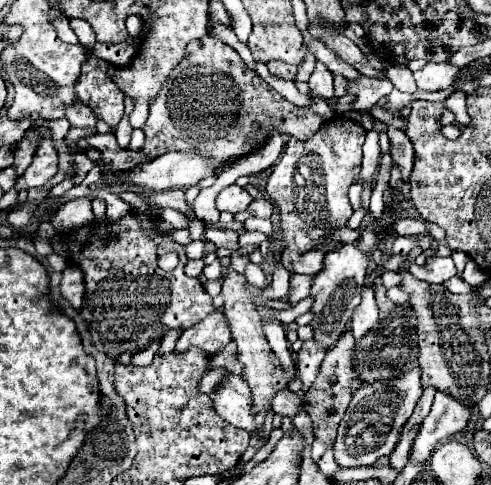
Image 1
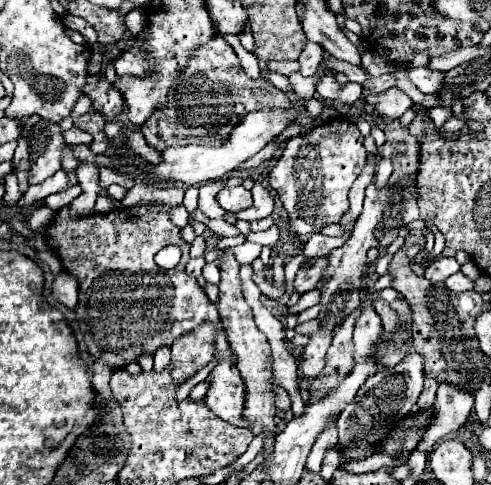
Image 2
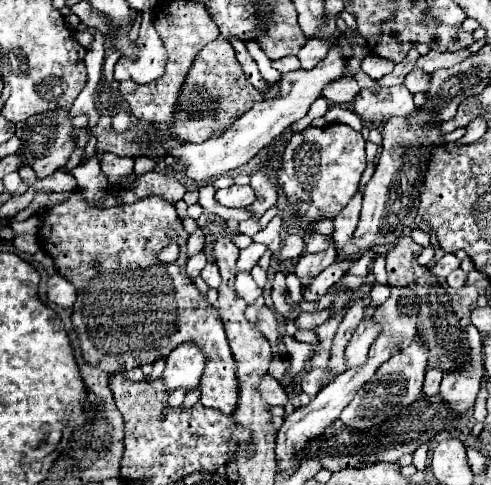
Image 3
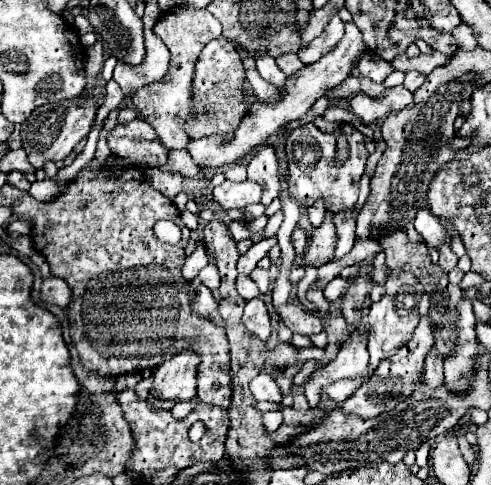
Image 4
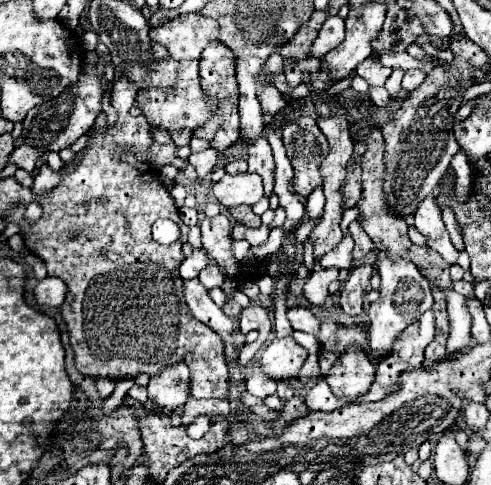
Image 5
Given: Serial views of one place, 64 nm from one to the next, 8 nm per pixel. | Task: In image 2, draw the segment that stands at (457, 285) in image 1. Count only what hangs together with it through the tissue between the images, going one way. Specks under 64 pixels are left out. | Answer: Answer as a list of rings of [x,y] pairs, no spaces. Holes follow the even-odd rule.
[[[462,272],[452,274],[452,276],[446,280],[446,286],[448,286],[450,290],[454,290],[454,292],[464,292],[464,290],[472,290],[472,288],[474,288],[472,280],[470,280],[468,276],[464,276]]]

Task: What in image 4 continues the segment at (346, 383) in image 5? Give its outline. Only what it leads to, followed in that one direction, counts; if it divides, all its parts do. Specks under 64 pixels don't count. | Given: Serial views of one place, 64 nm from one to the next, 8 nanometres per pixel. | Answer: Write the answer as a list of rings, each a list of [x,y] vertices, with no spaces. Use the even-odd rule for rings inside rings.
[[[352,334],[342,350],[338,352],[338,356],[334,358],[334,362],[330,362],[324,368],[318,368],[314,374],[310,376],[304,384],[304,394],[308,399],[311,407],[315,407],[319,400],[319,391],[321,387],[334,384],[342,378],[360,378],[362,384],[368,382],[370,374],[368,374],[368,350],[366,350],[366,338],[368,334]]]

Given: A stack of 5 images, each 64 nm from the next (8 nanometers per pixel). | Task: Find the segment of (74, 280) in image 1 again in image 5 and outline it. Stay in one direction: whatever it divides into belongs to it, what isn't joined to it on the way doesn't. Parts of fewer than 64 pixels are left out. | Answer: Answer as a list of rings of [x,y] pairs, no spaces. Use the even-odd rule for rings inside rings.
[[[44,278],[36,284],[34,296],[40,306],[60,308],[66,296],[66,284],[60,278]]]

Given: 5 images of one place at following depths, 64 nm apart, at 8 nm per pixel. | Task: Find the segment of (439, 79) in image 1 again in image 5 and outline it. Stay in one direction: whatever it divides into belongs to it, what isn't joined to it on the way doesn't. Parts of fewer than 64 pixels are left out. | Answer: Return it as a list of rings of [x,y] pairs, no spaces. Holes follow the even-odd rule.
[[[408,70],[406,74],[404,74],[404,80],[402,80],[402,88],[406,90],[406,92],[414,92],[422,82],[424,82],[424,72],[420,72],[420,70]]]

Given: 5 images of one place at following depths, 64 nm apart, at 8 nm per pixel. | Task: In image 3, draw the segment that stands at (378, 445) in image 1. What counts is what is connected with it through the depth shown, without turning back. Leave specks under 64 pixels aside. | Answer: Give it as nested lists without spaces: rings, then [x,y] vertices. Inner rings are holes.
[[[414,338],[410,346],[394,354],[386,364],[382,364],[376,370],[376,374],[360,388],[360,392],[356,392],[354,400],[342,410],[340,422],[344,422],[344,426],[352,430],[368,430],[386,418],[388,408],[410,406],[422,390],[426,366],[428,366],[428,344],[424,344],[422,338]]]

